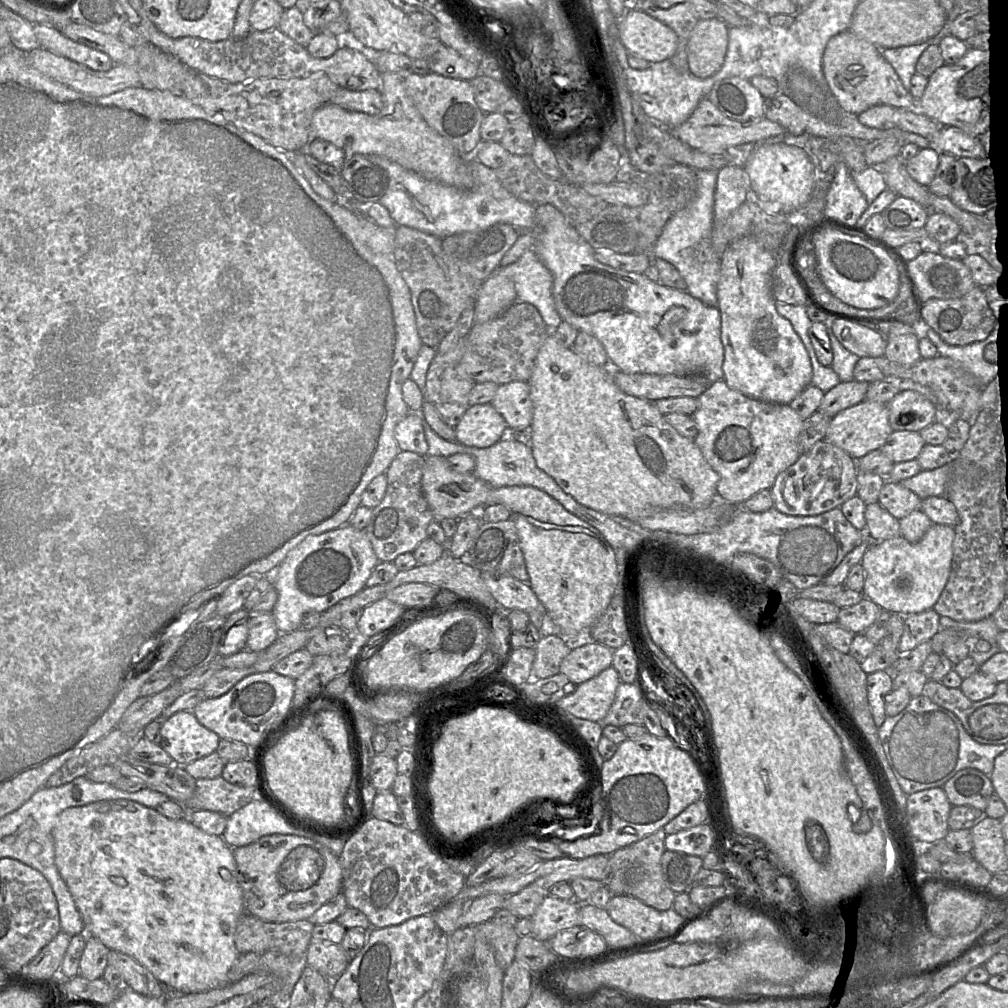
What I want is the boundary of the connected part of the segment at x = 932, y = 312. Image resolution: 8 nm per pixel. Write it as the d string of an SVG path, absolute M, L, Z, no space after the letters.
M976 285L965 295L954 299L930 299L920 311L921 327L930 327L948 344L964 346L985 339L993 330L997 318L986 298L984 288Z

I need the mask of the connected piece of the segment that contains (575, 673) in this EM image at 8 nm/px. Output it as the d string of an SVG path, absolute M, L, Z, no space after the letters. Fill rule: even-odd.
M589 643L570 650L560 665L560 673L579 685L612 666L614 650L600 643Z

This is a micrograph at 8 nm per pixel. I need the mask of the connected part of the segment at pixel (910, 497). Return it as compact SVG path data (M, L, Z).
M887 479L879 493L878 503L900 520L914 510L921 510L922 499L901 483Z

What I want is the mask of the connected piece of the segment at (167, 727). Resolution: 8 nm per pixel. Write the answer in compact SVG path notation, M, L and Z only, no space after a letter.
M179 711L161 720L160 746L179 765L187 765L216 751L220 737L199 723L192 711Z

